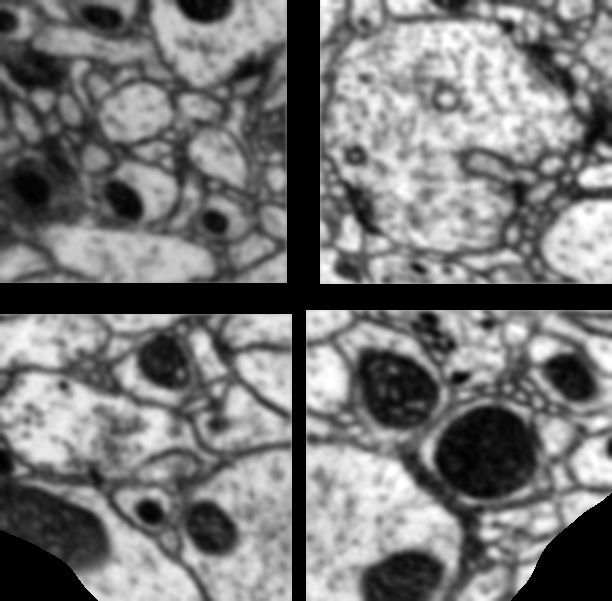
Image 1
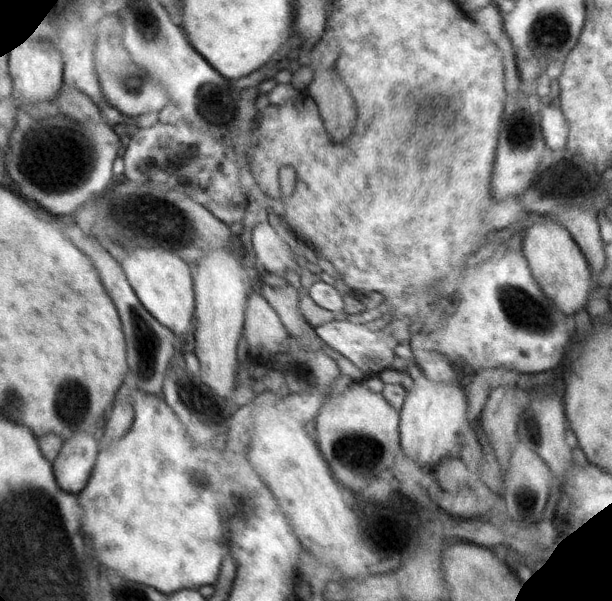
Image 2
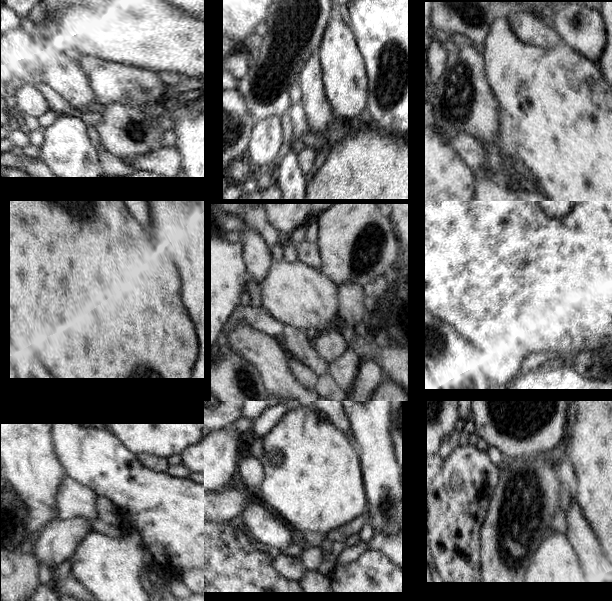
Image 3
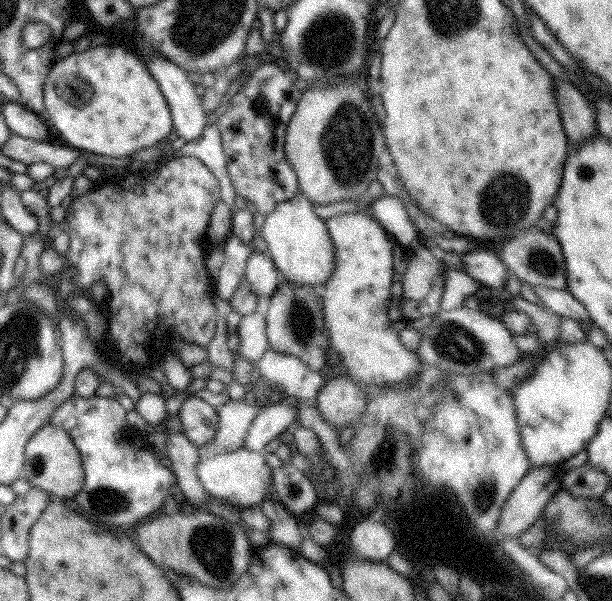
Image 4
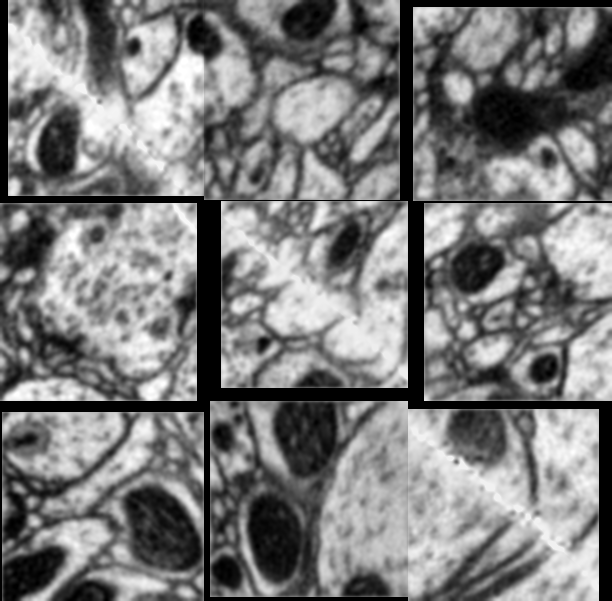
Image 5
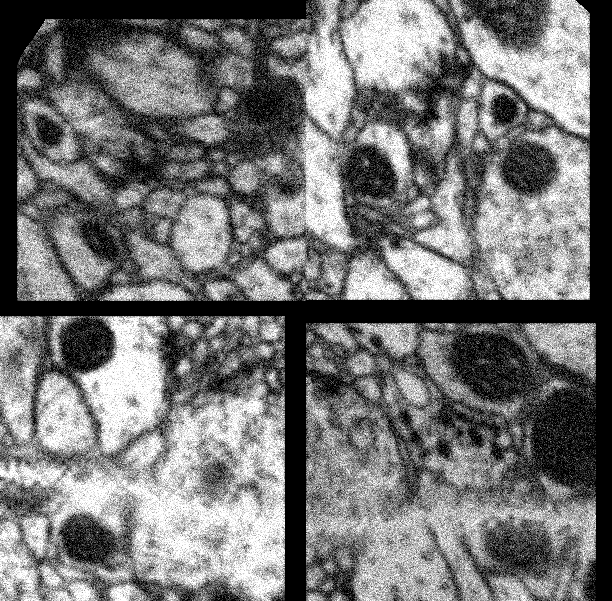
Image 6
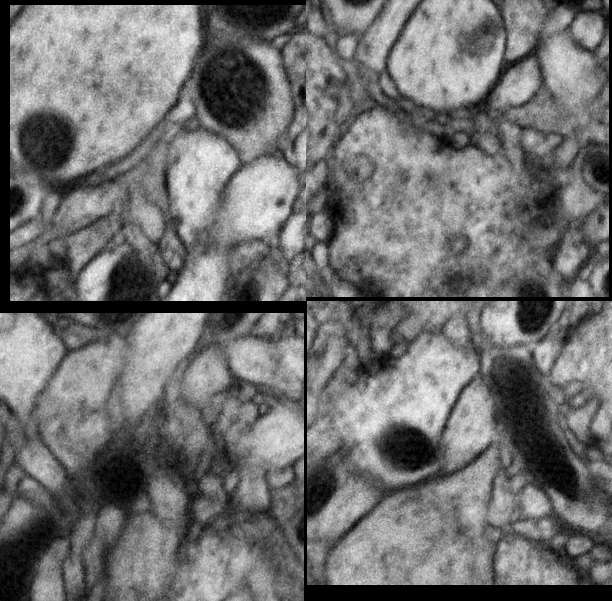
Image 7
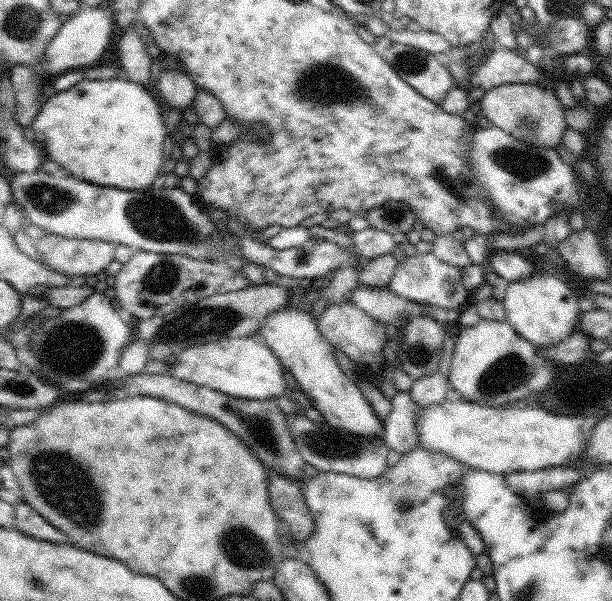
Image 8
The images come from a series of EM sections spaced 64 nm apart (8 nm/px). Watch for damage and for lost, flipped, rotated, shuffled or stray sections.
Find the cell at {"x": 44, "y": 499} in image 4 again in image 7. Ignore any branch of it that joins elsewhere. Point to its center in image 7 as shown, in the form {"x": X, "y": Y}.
{"x": 503, "y": 500}

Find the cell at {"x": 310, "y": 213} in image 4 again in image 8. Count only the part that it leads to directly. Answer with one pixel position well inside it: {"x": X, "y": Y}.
{"x": 293, "y": 339}

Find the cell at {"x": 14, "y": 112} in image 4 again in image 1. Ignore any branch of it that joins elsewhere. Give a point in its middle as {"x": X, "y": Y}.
{"x": 607, "y": 175}

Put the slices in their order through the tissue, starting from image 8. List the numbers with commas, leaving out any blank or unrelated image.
8, 2, 3, 1, 6, 7, 5, 4

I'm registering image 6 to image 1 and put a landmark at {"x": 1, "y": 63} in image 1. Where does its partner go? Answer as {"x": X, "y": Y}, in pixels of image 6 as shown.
{"x": 98, "y": 126}

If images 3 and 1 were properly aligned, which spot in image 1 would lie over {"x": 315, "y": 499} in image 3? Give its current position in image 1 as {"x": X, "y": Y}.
{"x": 589, "y": 232}

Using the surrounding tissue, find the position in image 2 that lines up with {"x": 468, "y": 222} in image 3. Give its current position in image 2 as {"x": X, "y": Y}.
{"x": 416, "y": 58}

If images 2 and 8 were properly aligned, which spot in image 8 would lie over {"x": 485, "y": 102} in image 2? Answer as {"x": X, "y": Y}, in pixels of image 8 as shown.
{"x": 361, "y": 60}

